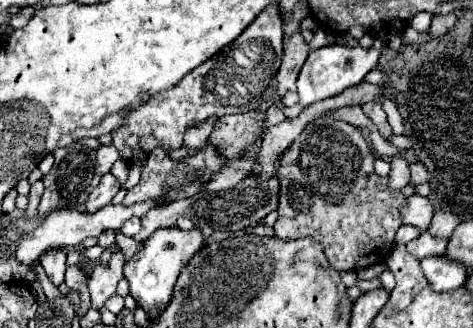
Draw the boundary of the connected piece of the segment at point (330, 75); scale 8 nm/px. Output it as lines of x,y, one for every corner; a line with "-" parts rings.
332,44
332,46
324,46
324,48
318,48
318,50
312,50
300,70
300,76
298,76
298,82
296,82
296,88
299,97
299,103
302,106
310,106
318,100
324,100
324,98
330,98
334,94
340,94
344,92
346,88
350,86
356,86
364,80
364,76
376,68
376,62
378,62
378,56
380,52
376,48
360,48
360,46
354,46
354,48
348,48
348,46
338,46
338,44

